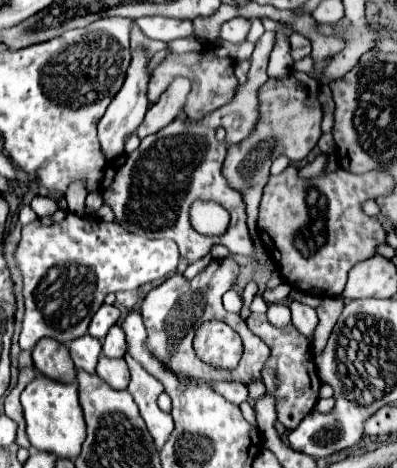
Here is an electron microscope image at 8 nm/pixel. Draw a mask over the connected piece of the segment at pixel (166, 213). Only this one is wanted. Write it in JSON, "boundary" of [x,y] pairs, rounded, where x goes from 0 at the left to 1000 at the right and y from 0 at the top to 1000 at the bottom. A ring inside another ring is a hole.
{"boundary":[[[670,66],[645,92],[645,105],[630,122],[625,173],[615,182],[599,182],[594,203],[579,220],[514,246],[514,254],[504,259],[438,254],[398,284],[363,293],[343,323],[282,340],[272,348],[257,387],[257,425],[272,442],[282,442],[292,472],[312,489],[358,506],[438,511],[443,524],[453,528],[453,545],[474,558],[474,566],[519,549],[539,524],[569,524],[584,545],[615,545],[615,549],[640,545],[640,524],[620,481],[620,451],[615,451],[620,438],[610,412],[594,408],[559,374],[569,310],[544,301],[539,276],[564,271],[569,301],[584,310],[635,288],[650,263],[650,190],[675,169],[670,147],[685,96],[690,96],[690,71]],[[272,370],[282,370],[277,382]],[[489,425],[539,425],[559,442],[569,442],[569,451],[579,455],[579,485],[559,506],[529,511],[484,494],[474,476],[474,447]]]}

